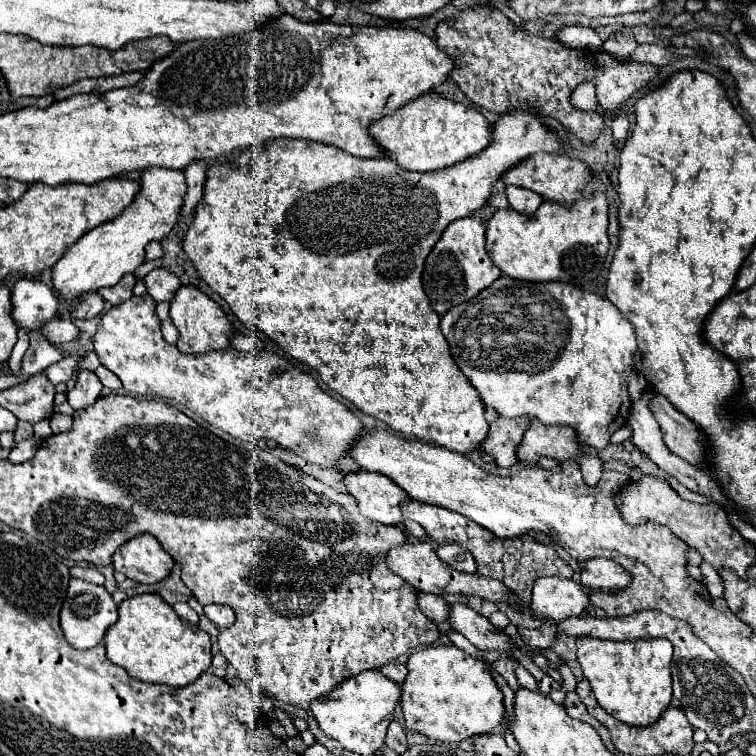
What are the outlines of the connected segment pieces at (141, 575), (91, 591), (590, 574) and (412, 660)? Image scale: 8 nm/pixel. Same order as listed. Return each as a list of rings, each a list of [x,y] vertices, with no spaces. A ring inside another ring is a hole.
[[[139,533],[121,545],[113,555],[113,567],[137,583],[163,581],[175,561],[149,533]]]
[[[71,579],[69,591],[61,609],[61,629],[65,633],[65,639],[75,649],[91,649],[103,641],[105,631],[117,621],[117,605],[113,597],[107,593],[105,587],[83,581],[83,579]]]
[[[589,559],[581,563],[581,583],[589,591],[623,591],[631,583],[631,573],[611,559]]]
[[[449,643],[449,645],[433,645],[413,653],[407,661],[407,667],[409,667],[409,675],[401,685],[403,687],[401,705],[403,705],[407,729],[423,733],[433,741],[453,743],[453,741],[465,741],[473,735],[489,733],[503,721],[505,717],[503,691],[497,687],[493,673],[489,671],[489,665],[483,663],[481,659],[475,659],[473,655]]]

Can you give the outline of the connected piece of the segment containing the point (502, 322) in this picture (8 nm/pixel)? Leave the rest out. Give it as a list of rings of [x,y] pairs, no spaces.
[[[501,275],[495,283],[491,283],[491,287],[483,289],[479,295],[475,295],[467,303],[457,305],[451,311],[447,311],[441,317],[441,331],[443,331],[449,347],[451,347],[451,355],[455,359],[455,363],[459,365],[459,369],[467,375],[467,379],[471,381],[471,385],[479,391],[483,403],[489,405],[489,407],[493,407],[501,417],[535,415],[545,425],[549,425],[549,423],[567,425],[567,427],[575,429],[577,441],[581,445],[589,445],[589,447],[593,447],[597,451],[605,449],[609,445],[611,435],[621,425],[627,423],[629,407],[631,407],[631,399],[627,395],[627,381],[629,381],[629,375],[635,371],[633,369],[633,355],[635,355],[635,349],[637,349],[637,341],[635,341],[635,329],[633,329],[633,325],[621,315],[621,311],[607,297],[601,297],[601,295],[597,295],[593,291],[585,291],[585,289],[579,289],[575,285],[561,283],[561,281],[531,283],[531,281],[519,281],[519,279]]]

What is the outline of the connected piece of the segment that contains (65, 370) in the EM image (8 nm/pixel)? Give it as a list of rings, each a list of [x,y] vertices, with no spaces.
[[[79,355],[79,357],[67,357],[67,361],[61,359],[59,363],[51,365],[51,383],[53,385],[67,383],[73,377],[73,371],[79,367],[81,359],[83,359],[83,355]]]

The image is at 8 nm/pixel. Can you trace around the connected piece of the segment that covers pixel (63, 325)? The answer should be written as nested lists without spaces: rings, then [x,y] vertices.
[[[53,317],[47,323],[41,325],[39,333],[51,343],[51,345],[61,345],[67,341],[75,341],[79,339],[79,329],[73,325],[73,321],[69,317]]]

